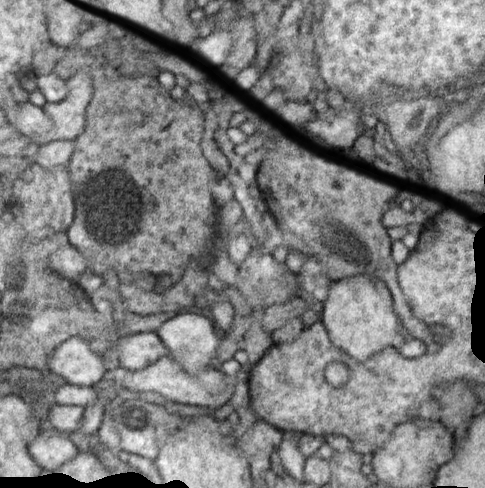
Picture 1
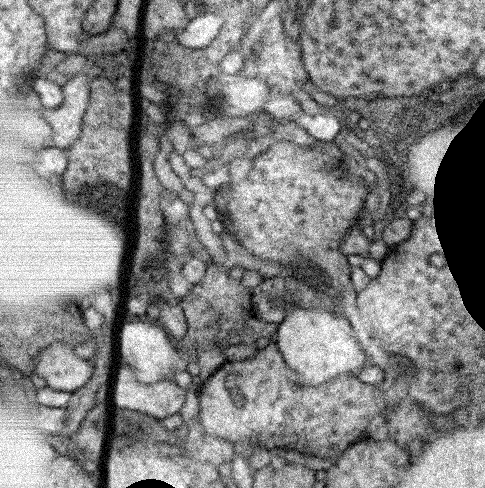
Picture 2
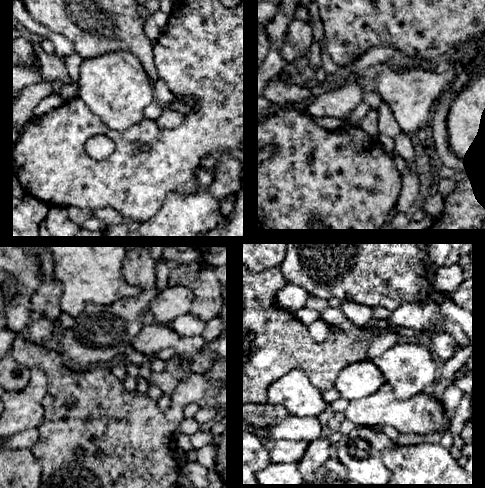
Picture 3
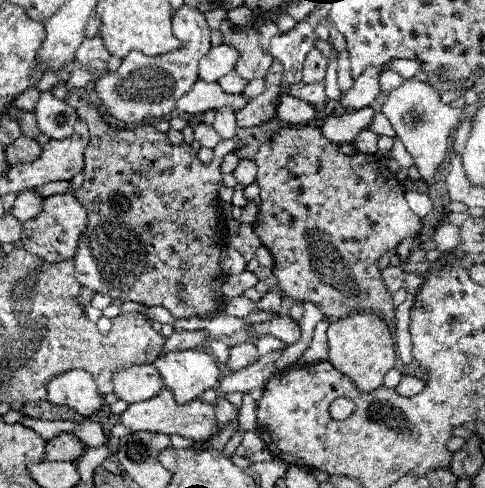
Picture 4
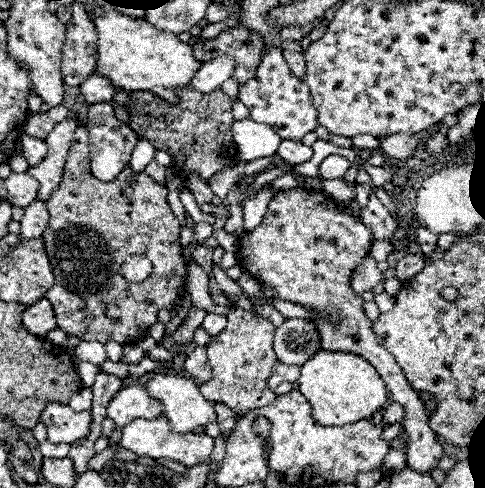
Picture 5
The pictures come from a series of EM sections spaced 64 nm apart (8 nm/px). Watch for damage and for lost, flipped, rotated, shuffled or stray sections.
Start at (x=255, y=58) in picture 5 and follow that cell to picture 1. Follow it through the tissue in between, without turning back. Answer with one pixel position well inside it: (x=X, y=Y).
(x=233, y=18)

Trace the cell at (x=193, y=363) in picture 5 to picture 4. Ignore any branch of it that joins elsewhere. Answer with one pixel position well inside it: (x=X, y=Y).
(x=241, y=357)

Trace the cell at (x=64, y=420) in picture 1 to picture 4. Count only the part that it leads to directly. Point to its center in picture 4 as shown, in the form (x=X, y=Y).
(x=63, y=447)

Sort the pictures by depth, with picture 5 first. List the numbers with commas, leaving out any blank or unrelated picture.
5, 2, 1, 3, 4

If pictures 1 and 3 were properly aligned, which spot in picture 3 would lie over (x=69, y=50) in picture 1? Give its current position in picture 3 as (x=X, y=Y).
(x=25, y=339)

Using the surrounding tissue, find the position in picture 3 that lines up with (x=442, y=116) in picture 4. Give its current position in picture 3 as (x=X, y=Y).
(x=428, y=83)

